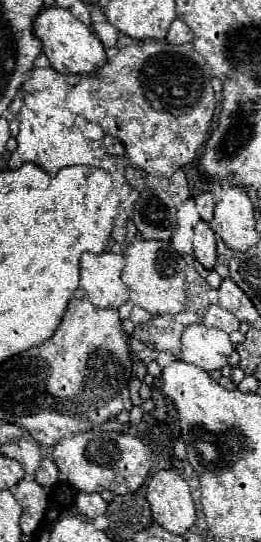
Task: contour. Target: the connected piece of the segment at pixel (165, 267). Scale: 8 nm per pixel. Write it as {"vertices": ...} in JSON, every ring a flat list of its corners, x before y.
{"vertices":[[140,239,132,243,126,251,126,265,122,271,122,281,130,289,130,299,146,309,152,315,178,313,184,307,184,281,186,279,186,261,180,257,172,243,166,241,146,241]]}

